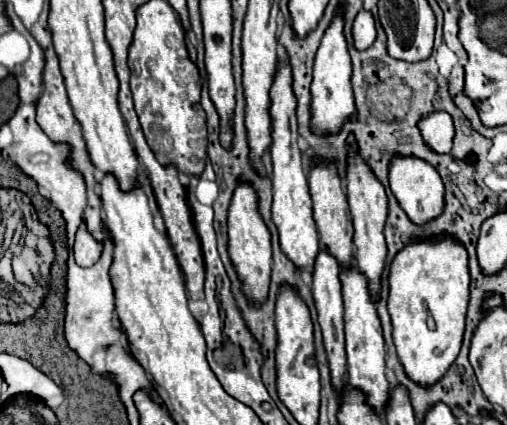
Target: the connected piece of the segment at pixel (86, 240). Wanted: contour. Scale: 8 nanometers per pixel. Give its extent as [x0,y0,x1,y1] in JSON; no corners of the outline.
[74,225,102,267]

